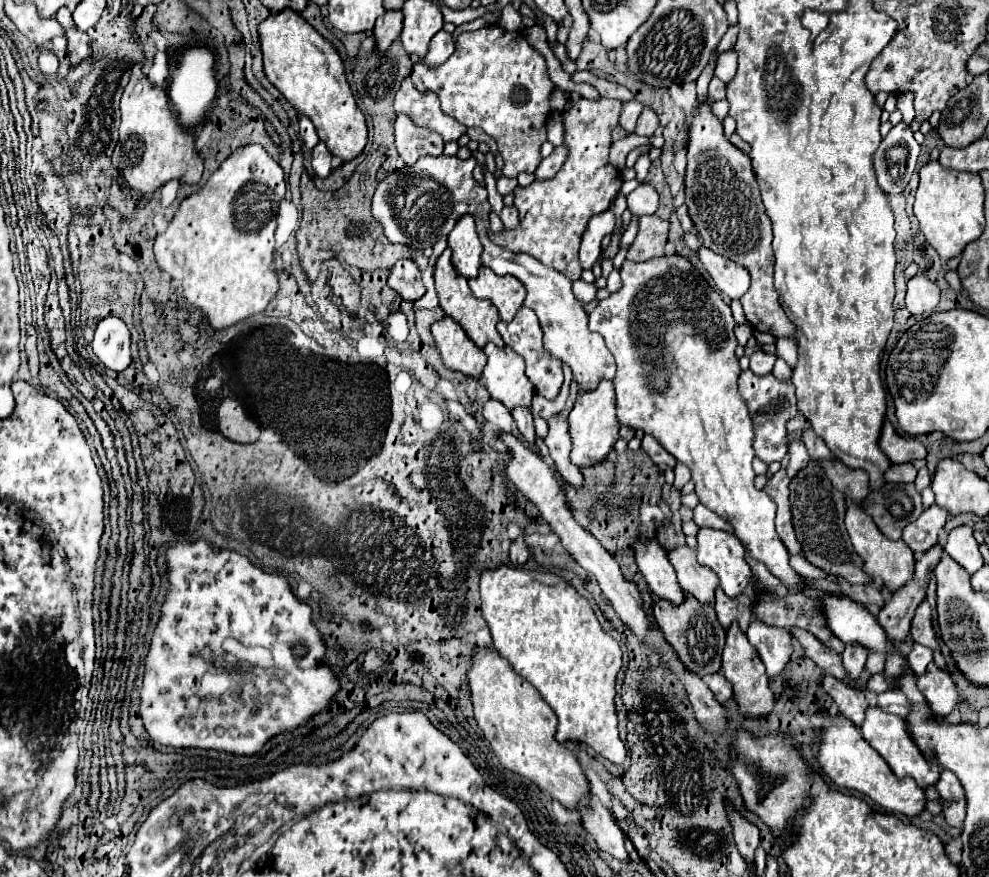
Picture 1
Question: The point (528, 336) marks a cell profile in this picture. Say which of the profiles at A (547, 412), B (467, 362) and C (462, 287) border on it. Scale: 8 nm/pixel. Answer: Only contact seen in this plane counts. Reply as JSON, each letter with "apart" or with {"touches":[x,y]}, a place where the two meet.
{"A":{"touches":[559,390]},"B":"apart","C":{"touches":[499,333]}}

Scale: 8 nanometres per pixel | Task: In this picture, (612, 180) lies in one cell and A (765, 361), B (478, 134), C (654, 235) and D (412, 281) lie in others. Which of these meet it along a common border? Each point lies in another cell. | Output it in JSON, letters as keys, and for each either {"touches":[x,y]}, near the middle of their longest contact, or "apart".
{"A":"apart","B":"apart","C":"apart","D":"apart"}

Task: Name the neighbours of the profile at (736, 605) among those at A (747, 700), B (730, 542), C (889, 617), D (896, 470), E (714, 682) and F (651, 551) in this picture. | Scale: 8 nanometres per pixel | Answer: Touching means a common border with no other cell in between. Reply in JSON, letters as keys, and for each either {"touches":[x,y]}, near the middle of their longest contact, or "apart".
{"A":{"touches":[738,624]},"B":{"touches":[728,595]},"C":"apart","D":"apart","E":"apart","F":"apart"}

